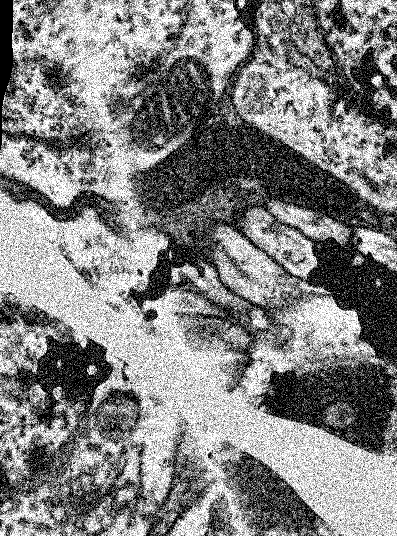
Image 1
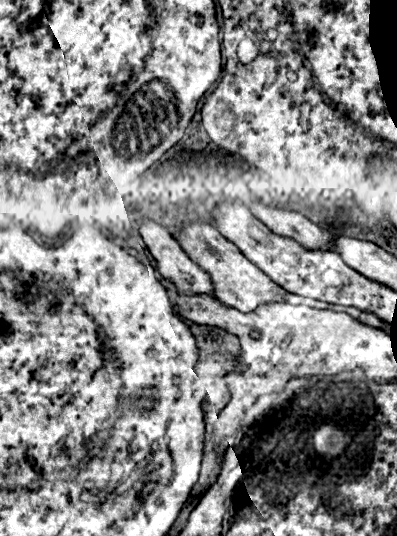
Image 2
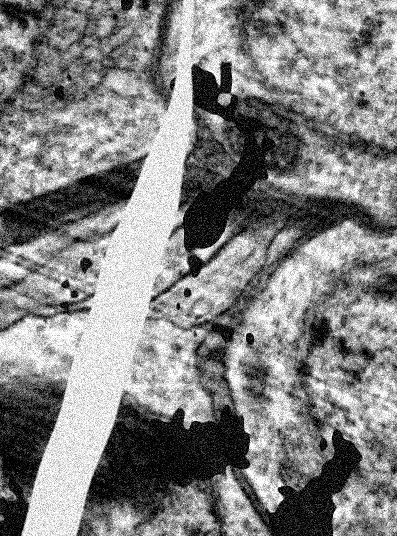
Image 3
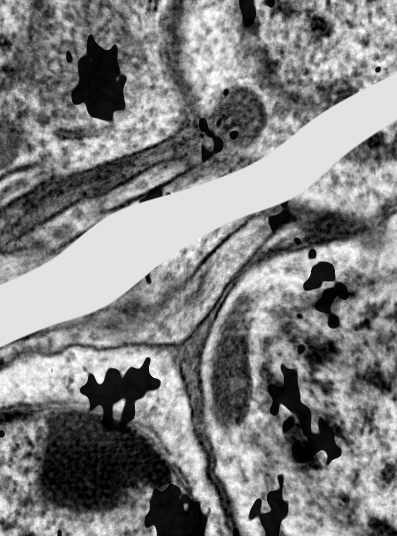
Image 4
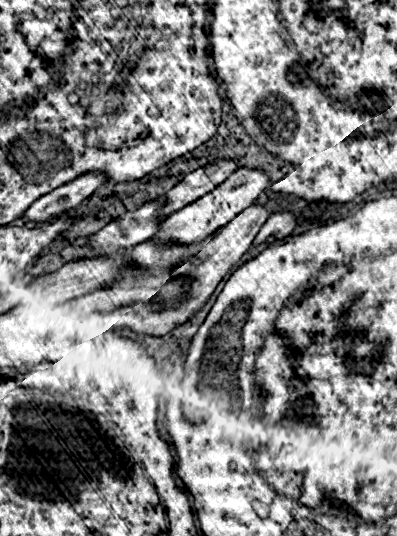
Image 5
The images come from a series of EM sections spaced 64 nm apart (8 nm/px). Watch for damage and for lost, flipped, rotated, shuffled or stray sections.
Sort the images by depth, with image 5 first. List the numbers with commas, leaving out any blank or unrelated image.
5, 4, 3, 2, 1

